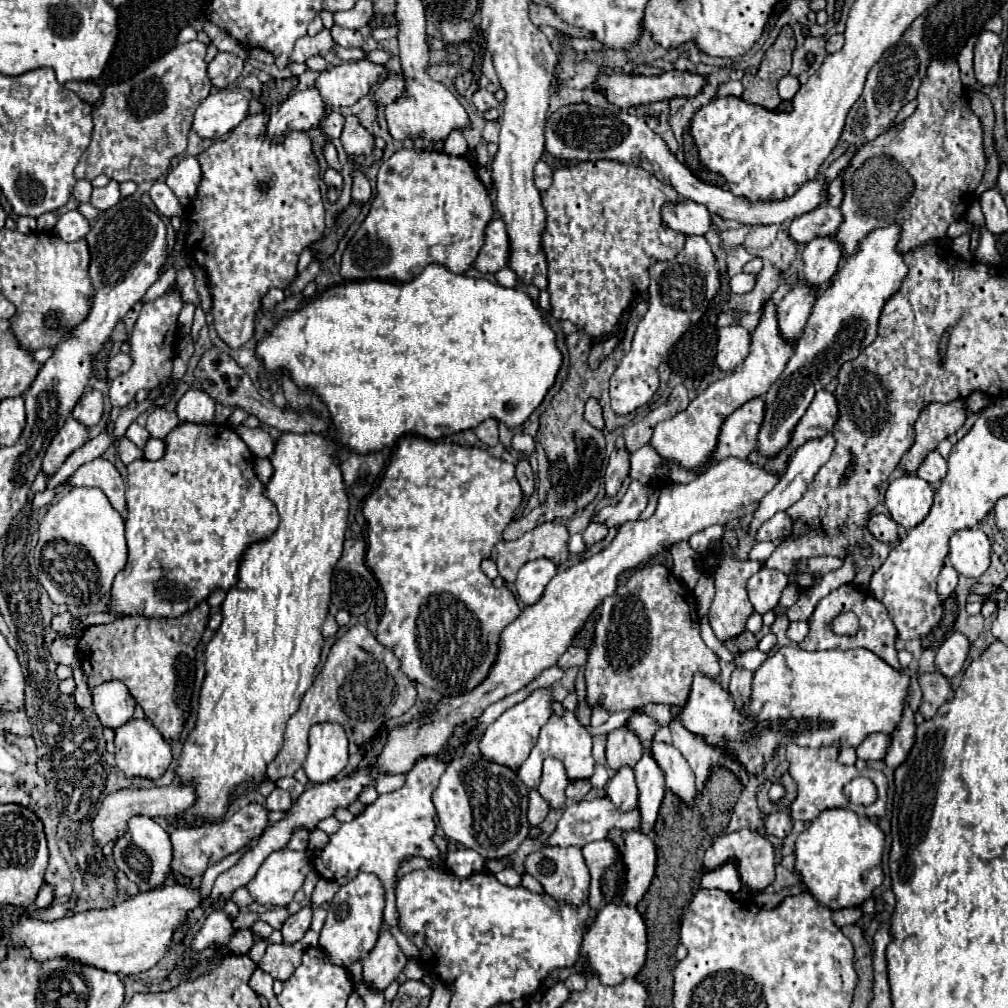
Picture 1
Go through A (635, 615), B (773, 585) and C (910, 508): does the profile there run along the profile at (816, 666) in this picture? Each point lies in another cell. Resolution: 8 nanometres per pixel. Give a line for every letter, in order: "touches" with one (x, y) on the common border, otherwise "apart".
A: touches (692, 682)
B: apart
C: apart

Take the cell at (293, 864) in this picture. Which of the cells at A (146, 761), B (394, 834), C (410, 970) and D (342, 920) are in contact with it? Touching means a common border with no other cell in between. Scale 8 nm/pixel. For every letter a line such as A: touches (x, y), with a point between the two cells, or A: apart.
A: apart
B: touches (312, 861)
C: apart
D: apart

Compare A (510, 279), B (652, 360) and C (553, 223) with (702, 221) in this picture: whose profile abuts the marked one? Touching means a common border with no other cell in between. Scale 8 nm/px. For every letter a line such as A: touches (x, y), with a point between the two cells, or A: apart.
A: apart
B: touches (695, 234)
C: touches (663, 205)

